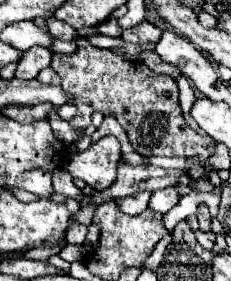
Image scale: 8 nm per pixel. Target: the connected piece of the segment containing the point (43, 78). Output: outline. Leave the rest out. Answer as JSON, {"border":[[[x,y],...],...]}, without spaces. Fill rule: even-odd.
{"border":[[[45,68],[45,70],[39,72],[37,82],[39,82],[39,84],[53,84],[53,86],[59,86],[59,84],[61,84],[61,78],[57,76],[57,72],[55,72],[53,68]]]}

